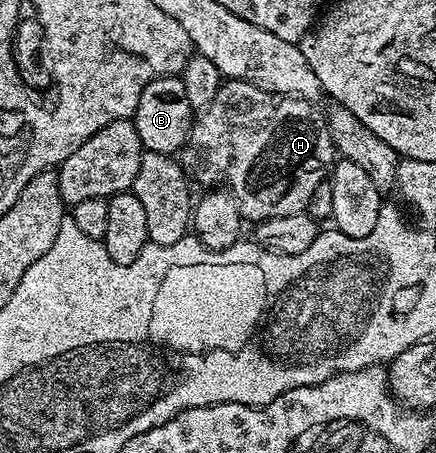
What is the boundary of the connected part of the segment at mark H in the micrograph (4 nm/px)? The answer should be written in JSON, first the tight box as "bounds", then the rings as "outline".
{"bounds":[178,80,338,223],"outline":[[[225,80],[210,107],[195,114],[188,141],[180,150],[178,160],[195,184],[197,181],[200,185],[208,185],[204,187],[225,185],[238,203],[245,222],[259,223],[282,215],[303,213],[308,208],[310,195],[325,184],[338,157],[325,114],[316,108],[313,102],[303,101],[300,97],[262,91],[245,81]]]}

